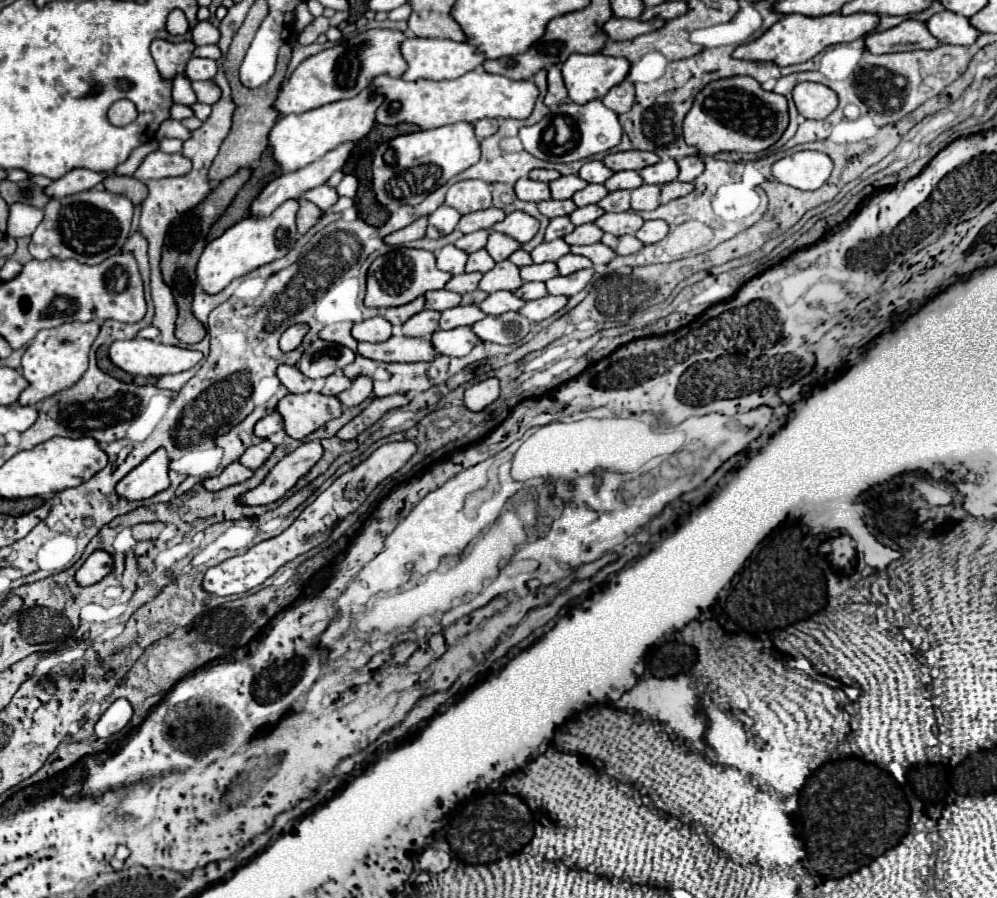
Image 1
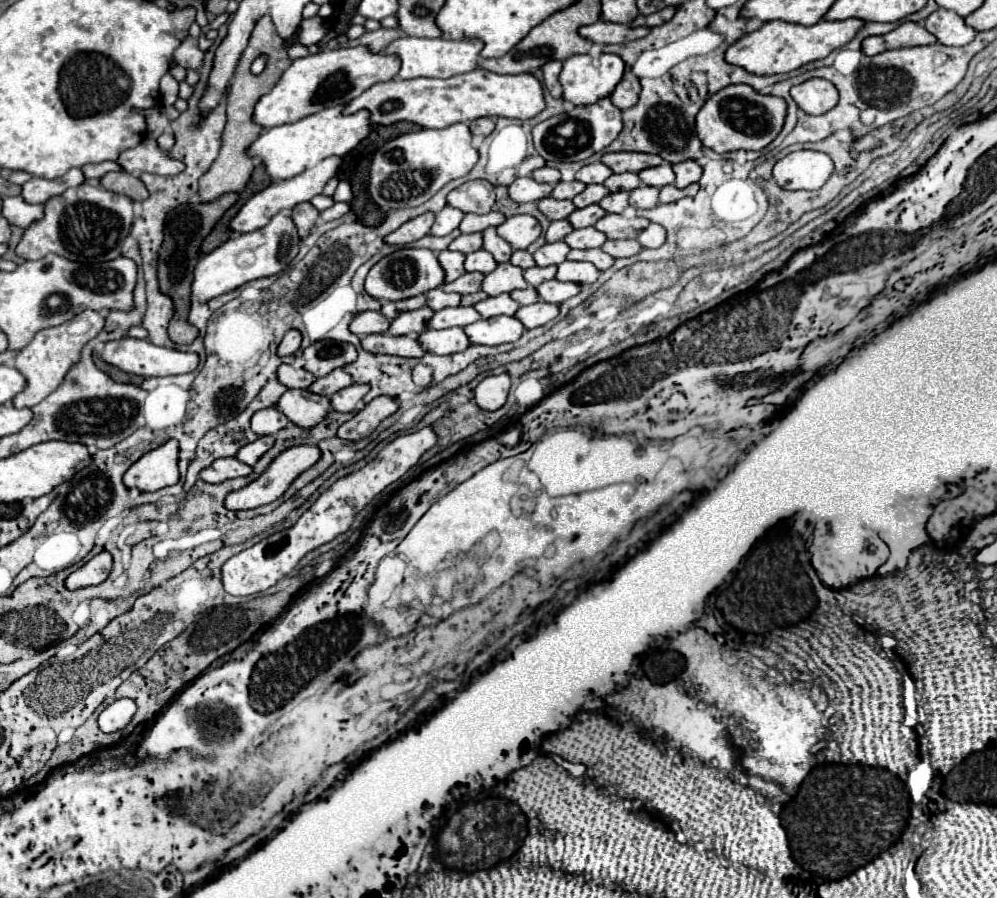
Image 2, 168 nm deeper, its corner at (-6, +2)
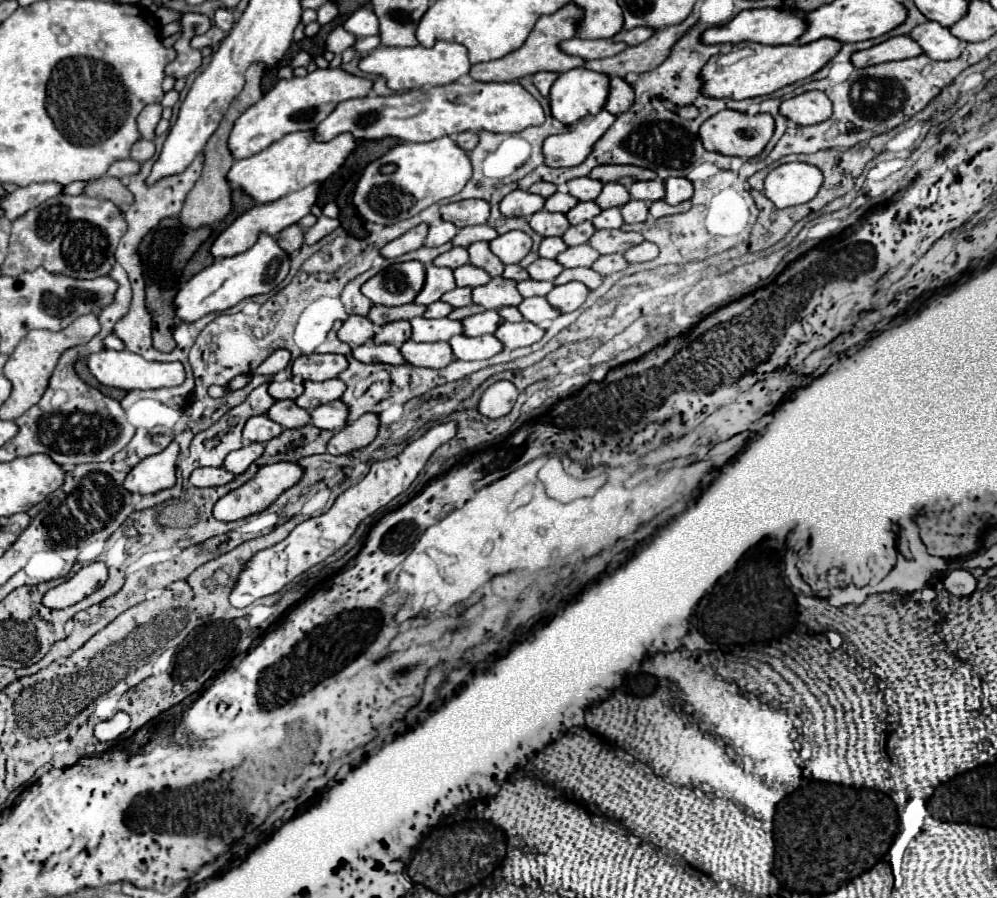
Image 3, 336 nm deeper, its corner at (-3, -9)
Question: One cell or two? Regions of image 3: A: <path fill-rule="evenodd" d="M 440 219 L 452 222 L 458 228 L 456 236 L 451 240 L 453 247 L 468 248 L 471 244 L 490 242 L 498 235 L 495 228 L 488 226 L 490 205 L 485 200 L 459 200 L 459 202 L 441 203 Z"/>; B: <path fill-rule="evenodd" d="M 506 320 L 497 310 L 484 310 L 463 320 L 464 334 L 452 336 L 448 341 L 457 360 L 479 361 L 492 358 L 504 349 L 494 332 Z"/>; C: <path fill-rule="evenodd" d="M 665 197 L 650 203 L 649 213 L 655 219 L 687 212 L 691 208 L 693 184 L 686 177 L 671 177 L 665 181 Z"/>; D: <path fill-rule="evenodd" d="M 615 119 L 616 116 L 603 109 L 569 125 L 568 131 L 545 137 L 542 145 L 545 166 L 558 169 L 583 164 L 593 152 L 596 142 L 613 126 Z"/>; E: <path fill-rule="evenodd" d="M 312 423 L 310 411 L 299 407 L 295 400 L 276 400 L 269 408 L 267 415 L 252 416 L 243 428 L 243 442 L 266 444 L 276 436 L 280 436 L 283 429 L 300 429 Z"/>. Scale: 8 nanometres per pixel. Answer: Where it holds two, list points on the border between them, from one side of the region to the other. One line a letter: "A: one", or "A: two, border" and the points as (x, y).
A: two, border (486, 223), (467, 225), (458, 229)
B: two, border (464, 332), (466, 335), (493, 334)
C: two, border (664, 198), (671, 204), (690, 199)
D: one
E: two, border (265, 415), (268, 415), (284, 428)

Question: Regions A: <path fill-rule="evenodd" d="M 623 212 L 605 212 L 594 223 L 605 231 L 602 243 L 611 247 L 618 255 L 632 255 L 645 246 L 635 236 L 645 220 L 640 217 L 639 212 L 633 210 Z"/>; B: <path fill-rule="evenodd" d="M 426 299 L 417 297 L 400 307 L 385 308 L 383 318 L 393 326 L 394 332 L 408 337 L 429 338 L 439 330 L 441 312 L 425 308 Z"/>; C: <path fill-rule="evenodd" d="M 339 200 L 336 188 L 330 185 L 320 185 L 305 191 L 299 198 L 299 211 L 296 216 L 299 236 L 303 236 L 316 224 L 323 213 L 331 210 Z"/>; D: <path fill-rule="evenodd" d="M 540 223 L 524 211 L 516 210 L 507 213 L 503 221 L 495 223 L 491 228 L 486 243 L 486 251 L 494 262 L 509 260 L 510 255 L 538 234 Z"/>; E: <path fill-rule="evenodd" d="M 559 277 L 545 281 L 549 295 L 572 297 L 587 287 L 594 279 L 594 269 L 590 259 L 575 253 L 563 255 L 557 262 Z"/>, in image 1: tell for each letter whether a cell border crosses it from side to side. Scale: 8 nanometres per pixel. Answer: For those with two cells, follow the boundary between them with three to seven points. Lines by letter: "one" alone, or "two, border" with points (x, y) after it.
A: two, border (605, 232), (607, 231), (615, 235), (634, 235)
B: two, border (425, 308), (410, 316), (401, 325), (399, 332)
C: two, border (302, 197), (319, 206), (324, 211)
D: two, border (491, 231), (496, 230), (507, 234), (520, 244)
E: two, border (590, 268), (582, 268), (570, 274), (559, 276)

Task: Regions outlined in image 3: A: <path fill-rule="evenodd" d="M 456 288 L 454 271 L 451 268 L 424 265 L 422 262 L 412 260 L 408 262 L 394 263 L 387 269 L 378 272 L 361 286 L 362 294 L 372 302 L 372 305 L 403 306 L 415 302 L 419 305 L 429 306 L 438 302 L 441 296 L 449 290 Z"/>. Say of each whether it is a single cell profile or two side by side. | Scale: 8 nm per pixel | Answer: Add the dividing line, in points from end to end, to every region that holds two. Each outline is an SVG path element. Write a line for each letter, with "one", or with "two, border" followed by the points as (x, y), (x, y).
A: two, border (426, 265), (424, 269), (424, 284), (414, 298), (414, 301)

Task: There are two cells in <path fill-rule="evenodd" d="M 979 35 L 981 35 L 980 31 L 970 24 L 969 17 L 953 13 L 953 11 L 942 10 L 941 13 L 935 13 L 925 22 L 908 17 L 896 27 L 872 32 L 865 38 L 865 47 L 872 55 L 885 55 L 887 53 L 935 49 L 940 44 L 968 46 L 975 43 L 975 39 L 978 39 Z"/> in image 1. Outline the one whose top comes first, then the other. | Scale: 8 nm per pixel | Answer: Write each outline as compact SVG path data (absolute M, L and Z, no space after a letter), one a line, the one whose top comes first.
M942 10L935 13L925 21L928 30L940 44L955 46L968 46L975 43L975 39L981 35L976 27L970 24L969 17Z
M908 17L902 23L872 32L865 38L865 47L872 55L935 49L940 43L930 34L925 22Z

